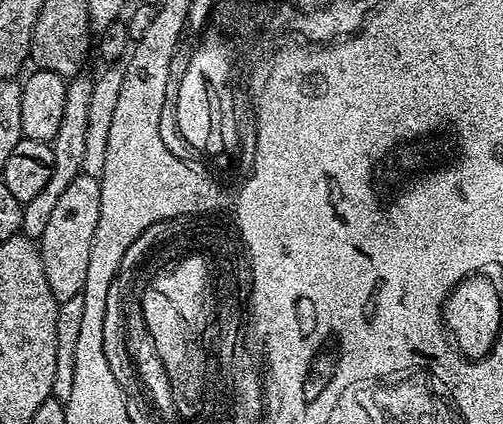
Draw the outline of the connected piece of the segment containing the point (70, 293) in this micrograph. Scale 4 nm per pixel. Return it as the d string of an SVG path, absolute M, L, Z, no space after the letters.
M77 175L59 195L55 210L47 221L47 230L39 239L47 286L51 286L51 294L55 294L59 302L81 294L87 282L87 258L91 258L91 238L95 238L95 226L99 222L100 197L100 179Z

